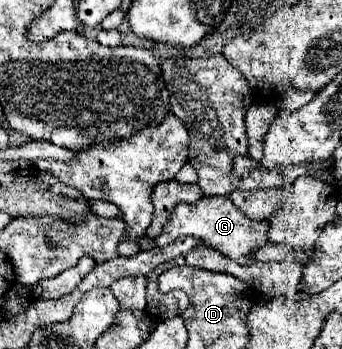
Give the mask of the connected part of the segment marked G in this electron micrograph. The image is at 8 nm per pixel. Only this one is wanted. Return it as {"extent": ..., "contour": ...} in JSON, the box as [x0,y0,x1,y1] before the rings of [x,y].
{"extent":[155,196,269,264],"contour":[[[201,196],[197,202],[187,204],[181,202],[173,208],[161,236],[155,238],[155,246],[163,248],[175,242],[179,236],[195,236],[205,240],[207,246],[217,248],[231,260],[239,264],[251,264],[253,260],[249,254],[267,242],[267,232],[269,232],[269,222],[267,220],[251,220],[247,218],[227,196]]]}

